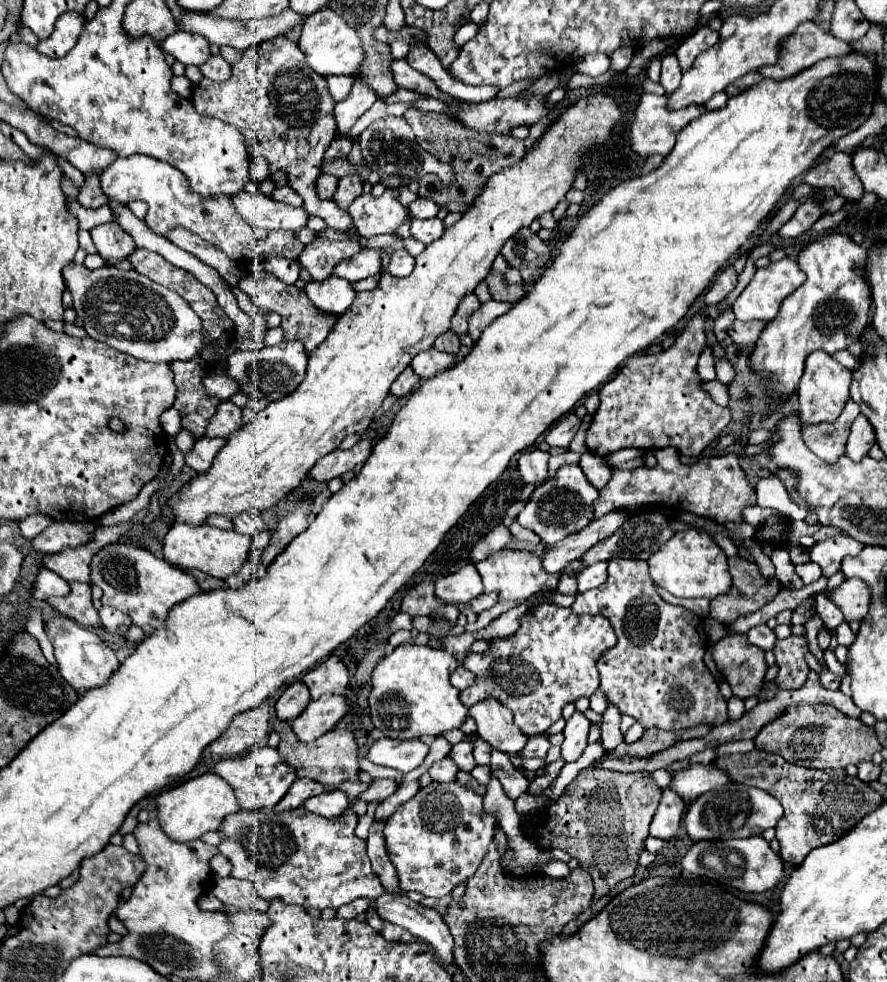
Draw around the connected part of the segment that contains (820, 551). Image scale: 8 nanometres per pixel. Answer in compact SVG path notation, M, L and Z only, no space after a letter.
M836 535L822 543L816 543L810 549L810 557L814 563L820 565L824 577L832 577L834 573L840 571L842 559L846 555L856 555L860 551L862 551L862 545L856 539L852 539L848 535Z

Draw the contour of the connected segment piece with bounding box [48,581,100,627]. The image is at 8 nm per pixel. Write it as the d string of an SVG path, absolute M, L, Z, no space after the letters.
M70 583L70 595L66 597L52 597L48 603L58 609L62 615L74 619L82 627L98 627L100 617L98 611L92 605L92 595L90 595L90 585L88 583Z

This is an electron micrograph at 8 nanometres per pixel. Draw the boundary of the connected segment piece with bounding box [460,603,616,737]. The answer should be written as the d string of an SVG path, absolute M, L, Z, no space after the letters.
M550 603L534 605L534 607L530 607L530 609L522 615L520 627L518 627L518 631L516 631L514 635L502 637L502 639L496 639L496 641L490 641L490 651L484 653L484 655L480 655L480 653L468 653L468 655L466 655L466 659L464 659L462 665L476 675L476 681L474 681L472 687L468 687L468 689L464 689L464 691L460 693L460 699L462 699L462 703L464 703L466 707L472 707L472 705L476 705L478 701L484 701L484 699L490 699L490 697L492 697L492 699L498 699L502 705L506 705L508 709L512 709L512 713L514 713L514 717L516 717L516 725L520 727L520 731L522 731L524 735L528 735L528 737L530 737L530 735L540 735L540 733L544 733L554 721L560 719L564 705L574 703L574 701L580 699L580 697L592 697L592 695L594 695L594 691L598 689L598 669L596 669L596 661L598 661L598 659L602 657L602 653L606 653L612 645L616 645L616 635L614 635L614 629L610 627L610 623L606 621L606 617L602 617L602 615L576 615L576 613L572 613L572 609L564 609L564 607L550 605Z

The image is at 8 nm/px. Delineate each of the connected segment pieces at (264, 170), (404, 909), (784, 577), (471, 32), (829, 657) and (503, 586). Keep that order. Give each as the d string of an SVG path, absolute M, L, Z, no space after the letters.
M252 157L250 159L250 179L264 181L266 177L270 177L270 173L268 173L268 165L266 165L264 157Z
M382 893L380 897L372 899L372 901L370 901L370 907L378 913L378 917L380 917L382 921L400 925L400 927L408 929L414 937L426 941L426 943L434 949L436 957L438 957L442 963L452 965L452 959L454 959L454 957L452 957L454 941L452 941L452 935L450 935L450 931L448 931L448 925L442 921L442 917L440 917L434 909L424 907L424 905L420 905L420 903L412 901L412 899L408 899L408 895L390 895L390 893Z
M778 547L772 551L772 563L776 567L776 577L782 583L782 587L788 589L800 589L804 584L802 579L797 575L790 557L788 557L788 549L786 547Z
M473 22L466 23L465 25L461 26L456 32L456 35L454 35L454 42L458 46L464 45L478 33L479 28L480 26Z
M824 651L824 660L830 671L837 673L842 679L846 676L847 671L845 666L837 661L832 651Z
M502 549L500 553L494 553L492 557L480 561L476 565L476 569L484 581L484 593L498 591L500 601L526 601L528 597L532 597L542 587L556 587L558 579L560 579L558 573L548 573L540 565L540 557L536 557L530 551L520 551L520 549L514 549L514 551Z

